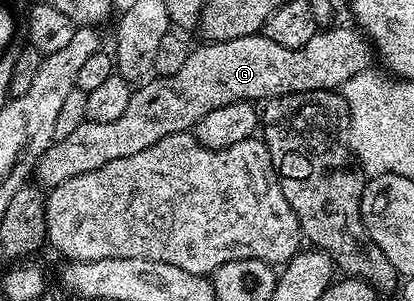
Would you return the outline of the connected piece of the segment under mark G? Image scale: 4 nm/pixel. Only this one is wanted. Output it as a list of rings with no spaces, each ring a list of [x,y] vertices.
[[[352,24],[336,25],[322,28],[311,39],[307,39],[303,47],[294,49],[283,47],[261,33],[252,33],[239,39],[201,43],[198,49],[197,46],[190,48],[187,63],[183,63],[183,68],[175,71],[175,75],[154,76],[138,84],[127,103],[127,111],[119,115],[119,119],[111,119],[111,123],[95,123],[86,119],[79,127],[75,127],[75,131],[71,131],[71,135],[67,135],[67,139],[54,141],[49,145],[45,154],[37,161],[36,180],[42,186],[52,187],[59,183],[67,183],[67,179],[75,179],[75,175],[87,175],[87,171],[99,171],[99,167],[104,167],[114,159],[127,159],[139,151],[147,151],[147,147],[159,143],[159,139],[167,139],[167,135],[190,132],[193,126],[199,123],[199,119],[203,119],[203,115],[215,111],[215,107],[227,107],[227,103],[236,101],[261,103],[270,97],[282,97],[288,93],[302,93],[316,89],[340,90],[341,85],[347,79],[351,79],[351,75],[364,73],[372,66],[369,64],[374,64],[375,54],[369,38],[360,29]]]

